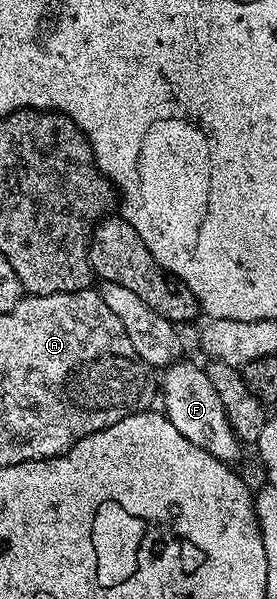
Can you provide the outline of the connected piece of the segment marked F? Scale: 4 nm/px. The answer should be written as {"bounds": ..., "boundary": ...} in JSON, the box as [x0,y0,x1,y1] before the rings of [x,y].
{"bounds":[161,361,241,464],"boundary":[[[176,361],[162,368],[161,404],[169,421],[183,437],[193,441],[205,453],[213,453],[223,463],[234,464],[239,455],[241,441],[233,433],[229,425],[229,417],[225,417],[225,405],[221,405],[221,397],[217,397],[217,389],[209,382],[206,370],[195,363]]]}

